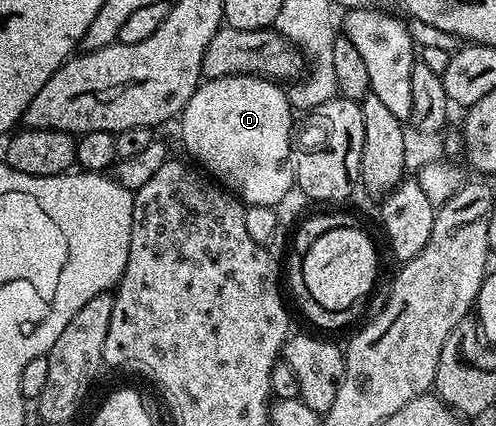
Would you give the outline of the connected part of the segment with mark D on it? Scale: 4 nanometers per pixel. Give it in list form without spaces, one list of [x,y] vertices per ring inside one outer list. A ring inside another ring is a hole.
[[[238,73],[232,77],[213,77],[196,87],[195,94],[183,108],[183,126],[179,133],[183,136],[184,147],[187,148],[186,156],[196,166],[206,170],[218,184],[234,193],[240,201],[247,205],[275,207],[278,206],[278,201],[286,199],[287,192],[295,185],[295,167],[288,160],[293,153],[291,116],[293,110],[289,93],[280,82],[253,73]]]

